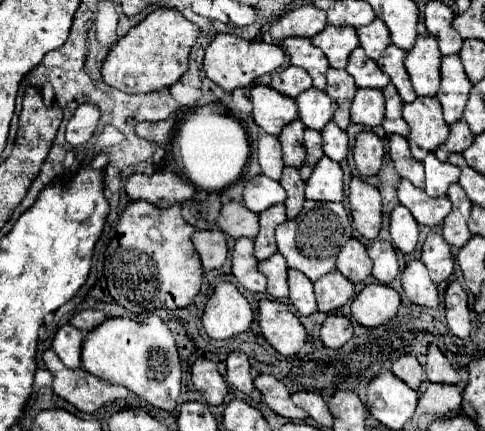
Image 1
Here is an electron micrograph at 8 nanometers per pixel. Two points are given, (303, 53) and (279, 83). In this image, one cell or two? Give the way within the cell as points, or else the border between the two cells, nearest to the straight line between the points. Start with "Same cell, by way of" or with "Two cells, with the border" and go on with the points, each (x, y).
Two cells, with the border (288, 63), (300, 68), (304, 68), (304, 70), (306, 70), (306, 72), (308, 72), (308, 74), (310, 74), (310, 76), (312, 77), (313, 87)

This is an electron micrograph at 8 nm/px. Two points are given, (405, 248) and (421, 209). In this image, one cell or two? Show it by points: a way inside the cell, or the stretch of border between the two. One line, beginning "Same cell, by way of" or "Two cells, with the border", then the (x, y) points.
Two cells, with the border (399, 205), (405, 206), (411, 212), (411, 215), (414, 216), (416, 222), (421, 227)

